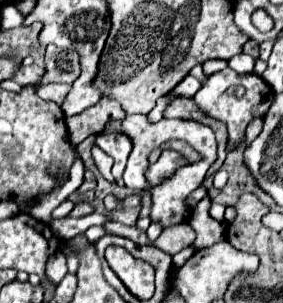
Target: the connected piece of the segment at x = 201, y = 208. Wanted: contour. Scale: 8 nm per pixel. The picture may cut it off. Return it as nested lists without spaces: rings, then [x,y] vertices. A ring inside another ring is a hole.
[[[203,198],[197,208],[193,210],[193,218],[191,218],[191,228],[195,230],[197,234],[197,240],[193,242],[193,250],[201,250],[201,248],[207,248],[207,246],[213,246],[215,242],[221,242],[225,240],[225,230],[223,226],[213,220],[209,216],[209,206],[211,206],[211,200],[209,198]]]

